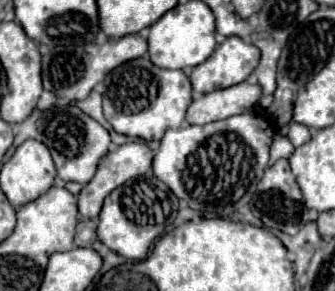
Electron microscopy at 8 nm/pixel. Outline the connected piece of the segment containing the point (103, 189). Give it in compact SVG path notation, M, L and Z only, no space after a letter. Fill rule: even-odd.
M128 142L128 144L122 144L118 146L116 150L108 152L100 162L98 162L98 170L94 174L94 178L82 188L82 192L78 194L78 212L82 218L90 218L90 220L96 220L100 210L102 210L102 202L104 198L118 186L122 186L126 180L130 178L136 178L136 176L142 176L146 174L150 168L152 168L152 158L154 158L154 152L144 144L144 142Z

